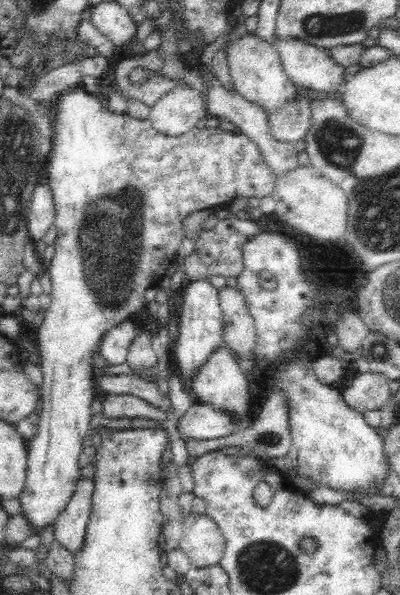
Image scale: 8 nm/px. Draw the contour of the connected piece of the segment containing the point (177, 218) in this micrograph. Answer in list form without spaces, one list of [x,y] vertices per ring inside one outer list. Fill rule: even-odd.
[[[77,85],[73,89],[61,91],[57,94],[55,104],[53,107],[53,137],[52,137],[52,150],[48,154],[48,184],[53,194],[55,203],[55,219],[54,225],[58,229],[56,240],[54,241],[54,256],[53,259],[45,267],[51,276],[52,290],[50,291],[51,303],[47,309],[44,309],[42,324],[37,329],[37,348],[39,363],[42,373],[44,375],[41,389],[41,399],[43,402],[43,409],[39,413],[39,430],[36,437],[27,441],[28,449],[28,463],[27,475],[25,481],[25,489],[20,493],[21,512],[23,516],[31,522],[33,526],[33,533],[37,532],[40,535],[40,529],[48,526],[49,524],[55,525],[58,513],[61,513],[70,495],[73,495],[77,481],[80,479],[80,471],[78,465],[79,455],[86,451],[83,445],[85,437],[90,433],[90,423],[92,418],[91,405],[97,393],[95,386],[95,377],[99,372],[93,364],[93,355],[99,352],[99,343],[103,339],[103,335],[118,323],[121,323],[129,315],[137,313],[142,307],[146,307],[148,302],[148,294],[155,290],[160,284],[166,280],[165,271],[169,265],[175,262],[177,257],[177,249],[184,240],[183,235],[183,219],[195,211],[214,209],[214,206],[224,205],[227,207],[234,200],[235,197],[267,197],[271,194],[276,179],[275,172],[265,162],[263,154],[259,146],[255,144],[255,140],[245,137],[245,134],[235,134],[230,130],[220,129],[219,126],[214,128],[199,129],[195,126],[187,133],[182,133],[178,136],[167,136],[159,134],[157,130],[153,129],[150,124],[150,119],[138,119],[131,117],[127,113],[114,113],[107,108],[101,106],[99,96],[95,93],[89,93],[85,90],[83,85]]]

